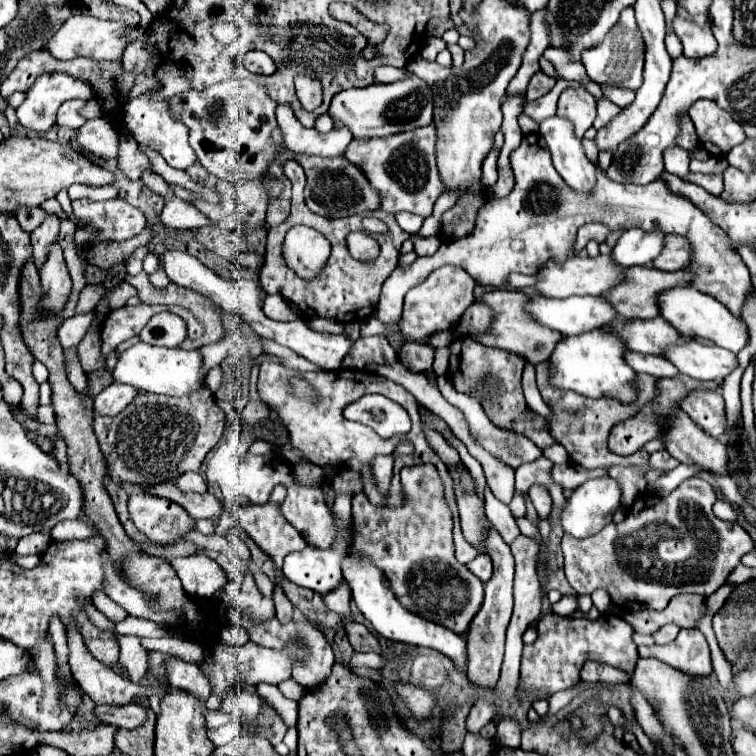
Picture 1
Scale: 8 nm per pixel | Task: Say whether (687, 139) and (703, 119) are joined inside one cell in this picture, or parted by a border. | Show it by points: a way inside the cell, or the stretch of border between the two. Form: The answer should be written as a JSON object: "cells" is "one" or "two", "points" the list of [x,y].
{"cells":"two","points":[[687,115],[692,119],[692,122],[694,123],[695,131],[699,140],[699,147]]}

